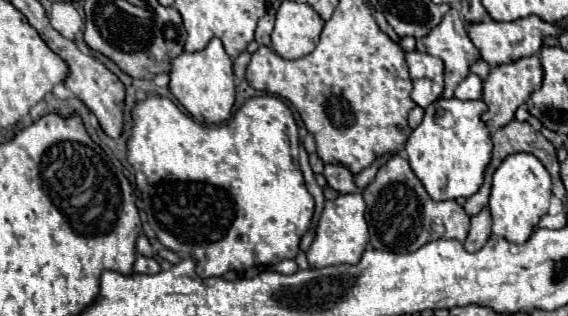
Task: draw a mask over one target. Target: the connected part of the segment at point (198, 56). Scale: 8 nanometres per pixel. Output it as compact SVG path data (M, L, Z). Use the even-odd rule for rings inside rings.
M213 38L199 52L183 52L171 62L169 72L169 90L179 100L179 104L197 120L205 124L221 124L229 120L233 102L235 102L235 76L233 62L223 50L221 40Z

